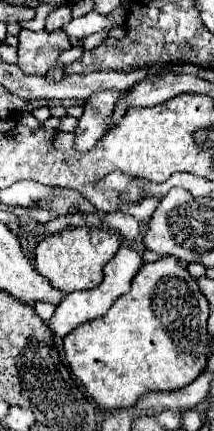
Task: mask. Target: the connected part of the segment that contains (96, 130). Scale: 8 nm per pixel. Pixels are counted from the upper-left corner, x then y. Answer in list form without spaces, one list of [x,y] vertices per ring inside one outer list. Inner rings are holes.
[[[102,90],[94,92],[94,96],[88,98],[84,106],[84,114],[78,120],[78,128],[74,130],[74,150],[84,154],[94,148],[94,144],[100,140],[100,136],[108,128],[108,116],[112,114],[112,108],[116,100],[124,92],[120,90]]]

